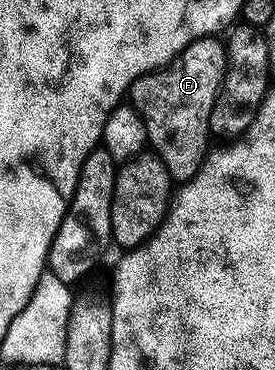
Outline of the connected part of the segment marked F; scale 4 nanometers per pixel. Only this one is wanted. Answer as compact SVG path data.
M217 37L196 39L194 43L181 50L166 67L160 67L158 71L152 71L136 79L127 92L131 105L137 110L145 126L148 146L161 160L161 164L167 169L169 178L174 184L184 185L188 183L195 177L195 173L207 158L205 146L211 142L209 118L213 112L213 107L217 104L217 94L221 92L221 82L224 76L224 42Z

